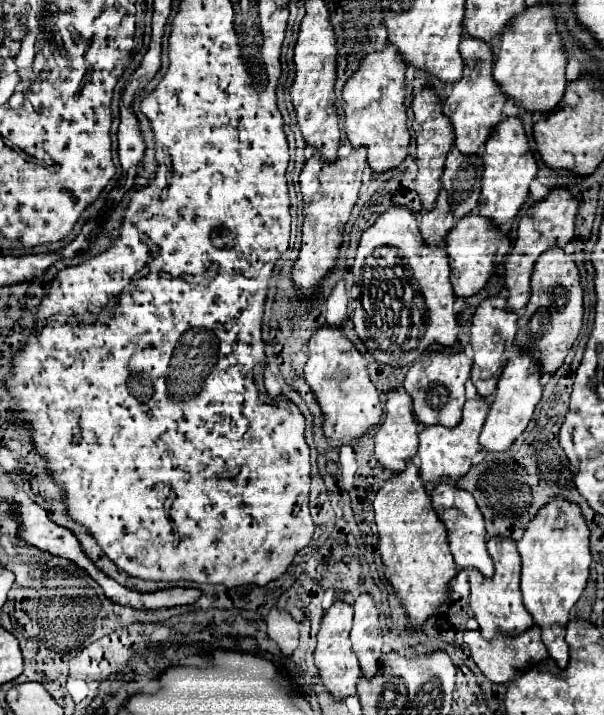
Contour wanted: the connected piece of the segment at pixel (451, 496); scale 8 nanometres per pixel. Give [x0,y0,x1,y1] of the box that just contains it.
[430,484,494,576]

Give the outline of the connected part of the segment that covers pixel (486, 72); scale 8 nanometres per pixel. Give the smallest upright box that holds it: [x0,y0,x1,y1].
[444,34,506,154]

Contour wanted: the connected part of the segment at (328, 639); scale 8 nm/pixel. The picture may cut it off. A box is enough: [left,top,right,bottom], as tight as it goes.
[314,600,360,698]

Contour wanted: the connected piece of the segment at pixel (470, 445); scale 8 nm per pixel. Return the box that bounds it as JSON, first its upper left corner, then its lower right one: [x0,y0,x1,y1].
[418,396,490,484]

